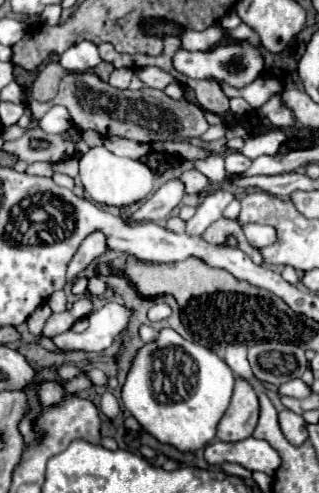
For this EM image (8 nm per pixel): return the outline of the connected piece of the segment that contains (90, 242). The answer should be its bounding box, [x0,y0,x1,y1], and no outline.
[66,231,108,283]

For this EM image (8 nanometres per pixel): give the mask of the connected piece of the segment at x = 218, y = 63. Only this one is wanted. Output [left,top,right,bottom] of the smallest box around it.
[172,39,262,87]

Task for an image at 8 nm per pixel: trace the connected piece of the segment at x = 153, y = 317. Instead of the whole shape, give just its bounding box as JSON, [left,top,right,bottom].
[148,303,172,323]

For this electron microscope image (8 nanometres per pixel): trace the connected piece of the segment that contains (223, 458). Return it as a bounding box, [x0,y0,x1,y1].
[204,437,282,475]

